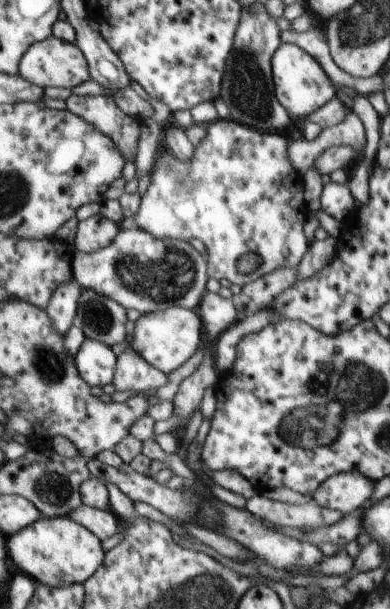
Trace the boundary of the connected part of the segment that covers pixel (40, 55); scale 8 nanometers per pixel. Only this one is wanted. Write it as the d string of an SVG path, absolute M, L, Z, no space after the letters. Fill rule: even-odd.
M54 36L32 44L30 48L22 54L22 58L20 58L20 62L18 62L18 75L27 82L42 89L47 87L73 89L91 80L88 62L86 62L86 58L80 51L80 48L78 48L75 43L70 44Z

